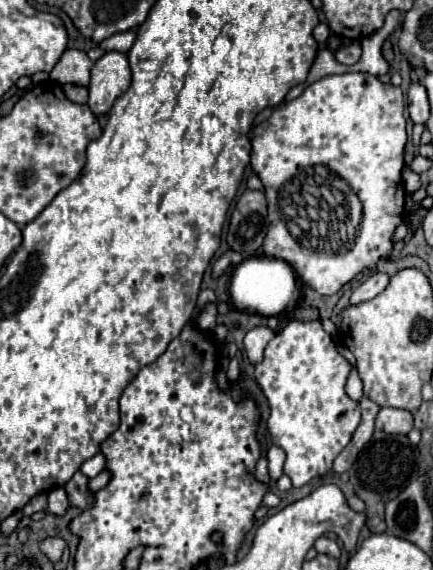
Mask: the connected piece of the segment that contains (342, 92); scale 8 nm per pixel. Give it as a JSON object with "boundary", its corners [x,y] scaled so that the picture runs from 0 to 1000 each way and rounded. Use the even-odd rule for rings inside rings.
{"boundary":[[[790,128],[721,146],[688,174],[651,181],[619,212],[591,219],[582,230],[577,289],[600,311],[624,353],[624,395],[605,430],[610,447],[670,461],[697,493],[739,518],[771,518],[822,482],[859,475],[878,458],[905,447],[905,412],[938,370],[938,335],[928,325],[938,212],[928,195],[924,153],[887,149],[850,128]],[[725,289],[753,289],[762,300],[781,304],[836,353],[831,409],[762,405],[762,423],[781,423],[776,430],[818,426],[808,437],[721,440],[739,430],[739,416],[758,405],[762,391],[711,367],[697,335],[651,335],[670,342],[651,342],[642,353],[651,374],[637,363],[642,332],[693,300]]]}

